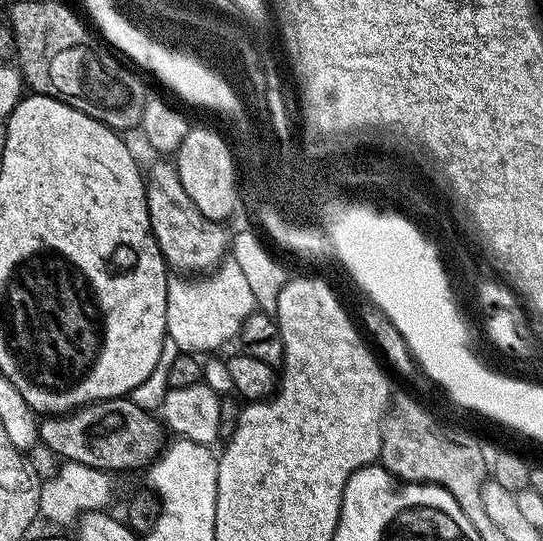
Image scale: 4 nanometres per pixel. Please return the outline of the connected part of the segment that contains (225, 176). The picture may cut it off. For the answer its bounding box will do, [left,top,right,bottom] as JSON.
[172,127,239,222]

